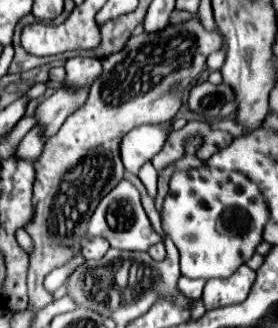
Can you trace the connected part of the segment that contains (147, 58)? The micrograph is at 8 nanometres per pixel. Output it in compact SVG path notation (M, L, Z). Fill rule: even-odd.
M190 17L160 33L132 35L120 53L102 59L104 71L90 87L86 103L46 141L42 155L34 163L34 217L24 227L34 243L28 255L28 297L32 311L52 303L52 295L42 287L44 277L52 269L66 265L74 257L74 251L82 249L90 215L102 197L124 177L118 151L120 139L138 125L172 121L182 105L182 91L198 79L206 67L206 57L220 49L220 45L222 39L218 33L208 33L200 19ZM172 85L178 85L180 93L172 93Z

